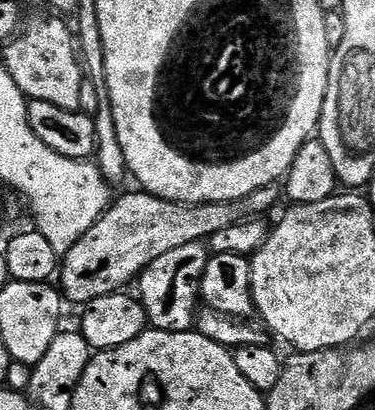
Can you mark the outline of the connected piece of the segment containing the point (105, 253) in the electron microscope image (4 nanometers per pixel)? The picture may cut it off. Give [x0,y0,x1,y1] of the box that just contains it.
[59,185,279,304]

